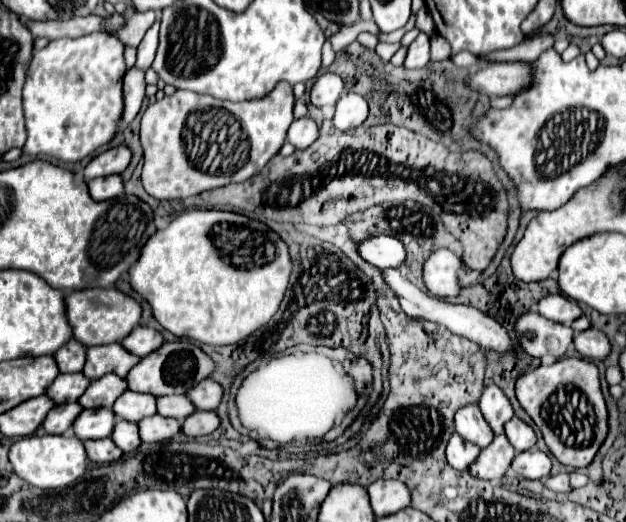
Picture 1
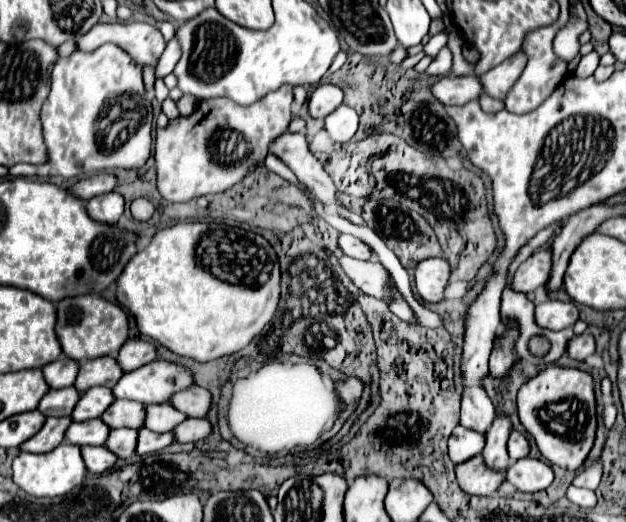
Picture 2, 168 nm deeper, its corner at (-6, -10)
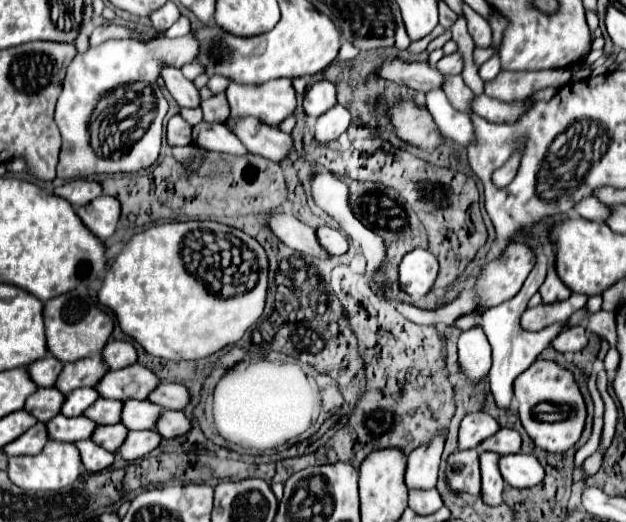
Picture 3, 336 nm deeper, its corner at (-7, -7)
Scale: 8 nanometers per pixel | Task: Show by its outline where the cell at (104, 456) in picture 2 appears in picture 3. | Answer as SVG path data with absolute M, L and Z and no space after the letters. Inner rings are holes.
M85 439L85 441L77 441L75 447L79 449L81 453L81 463L87 471L91 473L97 473L97 471L103 471L107 467L111 467L111 463L115 461L115 455L113 453L107 453L103 447L95 445L91 439Z

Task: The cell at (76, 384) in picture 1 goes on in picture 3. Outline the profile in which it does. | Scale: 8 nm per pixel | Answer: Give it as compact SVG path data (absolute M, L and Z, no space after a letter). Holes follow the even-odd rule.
M49 387L49 389L37 389L33 395L27 397L25 401L25 411L31 413L37 421L49 421L53 419L59 411L61 411L61 405L65 401L65 395L55 389L55 387Z

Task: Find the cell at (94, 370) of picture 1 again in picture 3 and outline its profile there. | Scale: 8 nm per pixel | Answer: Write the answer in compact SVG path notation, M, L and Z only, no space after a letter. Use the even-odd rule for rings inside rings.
M99 355L85 357L75 363L65 363L61 375L57 377L55 387L59 387L63 395L69 395L77 387L93 387L105 373L107 367Z

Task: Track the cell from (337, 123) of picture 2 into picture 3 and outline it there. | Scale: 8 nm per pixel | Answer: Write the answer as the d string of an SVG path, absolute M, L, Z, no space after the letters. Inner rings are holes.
M335 105L331 107L327 113L323 113L317 123L315 123L315 139L319 143L327 143L327 141L333 141L337 139L343 131L347 131L351 123L351 113L341 107L341 105Z

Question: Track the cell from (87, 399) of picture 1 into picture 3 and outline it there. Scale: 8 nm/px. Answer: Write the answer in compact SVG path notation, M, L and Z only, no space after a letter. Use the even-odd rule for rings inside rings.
M75 389L71 391L67 397L65 397L65 403L63 403L63 409L61 413L65 417L77 417L81 415L89 405L93 405L97 401L97 393L95 389Z

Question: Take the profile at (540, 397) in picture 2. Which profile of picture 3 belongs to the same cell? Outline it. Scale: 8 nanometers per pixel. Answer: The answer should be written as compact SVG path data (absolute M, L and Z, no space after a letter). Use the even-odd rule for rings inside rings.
M537 359L515 379L513 391L519 403L519 419L537 447L549 453L565 453L579 441L585 425L585 401L567 369L555 361Z

